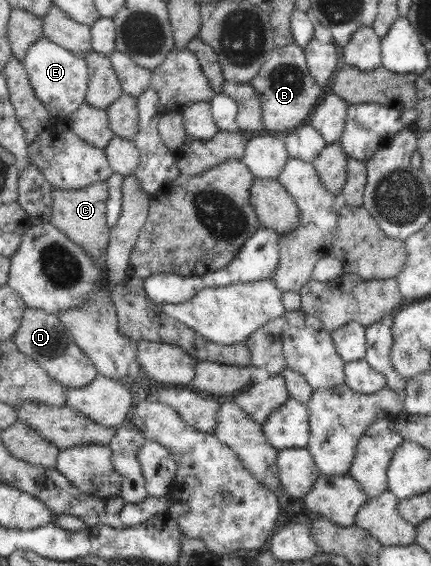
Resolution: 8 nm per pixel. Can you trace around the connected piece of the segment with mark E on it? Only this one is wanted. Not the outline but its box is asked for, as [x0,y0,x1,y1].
[22,35,89,117]

